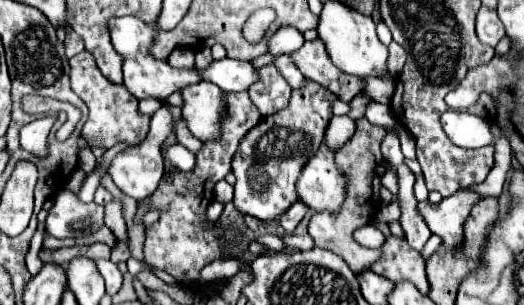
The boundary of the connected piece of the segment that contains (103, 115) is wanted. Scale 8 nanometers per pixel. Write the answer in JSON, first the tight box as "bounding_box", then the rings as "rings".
{"bounding_box":[69,51,151,149],"rings":[[[89,51],[71,57],[69,63],[71,63],[71,87],[89,107],[89,119],[83,125],[83,137],[89,141],[89,145],[109,149],[119,141],[127,141],[131,145],[141,143],[149,133],[151,117],[139,113],[137,107],[139,101],[135,99],[135,95],[131,95],[125,85],[113,85],[109,79],[105,79]]]}

